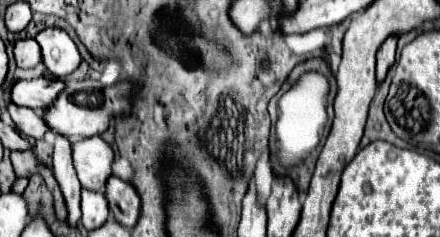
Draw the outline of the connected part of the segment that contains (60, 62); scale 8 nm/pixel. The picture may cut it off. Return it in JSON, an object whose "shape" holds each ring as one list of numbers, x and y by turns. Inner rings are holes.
{"shape":[[47,27,35,35,35,41,41,47,43,65,55,77,65,77,73,73,79,63,81,55,73,39,59,27]]}

